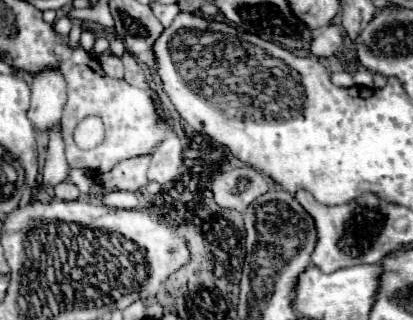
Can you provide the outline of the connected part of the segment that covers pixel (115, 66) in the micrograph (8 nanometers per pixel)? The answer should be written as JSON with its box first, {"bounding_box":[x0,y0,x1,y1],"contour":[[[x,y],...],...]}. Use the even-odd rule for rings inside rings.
{"bounding_box":[98,53,124,79],"contour":[[[106,53],[100,55],[98,61],[100,61],[100,65],[102,65],[102,69],[104,69],[104,73],[108,77],[116,77],[116,79],[124,77],[124,65],[122,65],[122,61],[118,57],[114,57],[112,53],[110,55],[106,55]]]}

